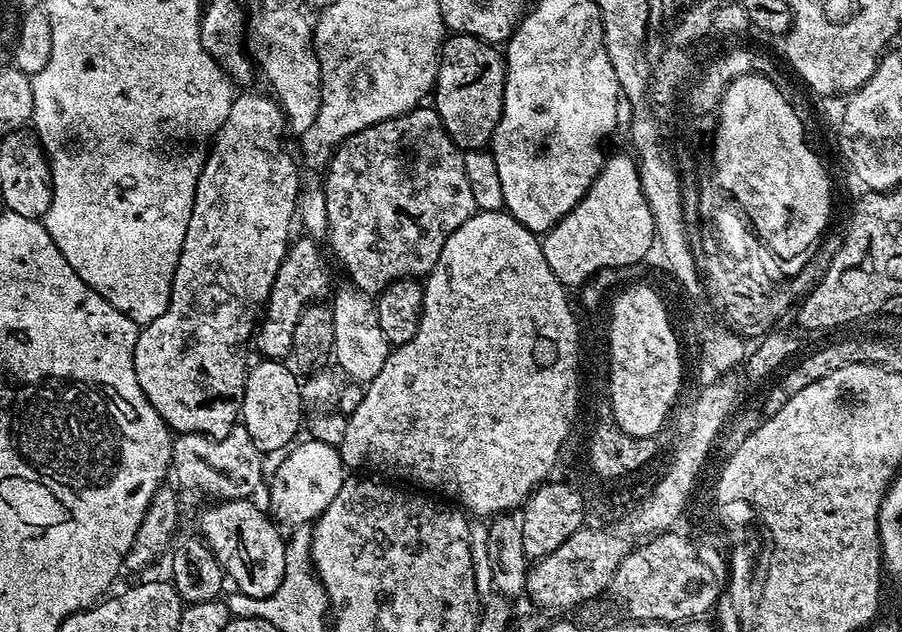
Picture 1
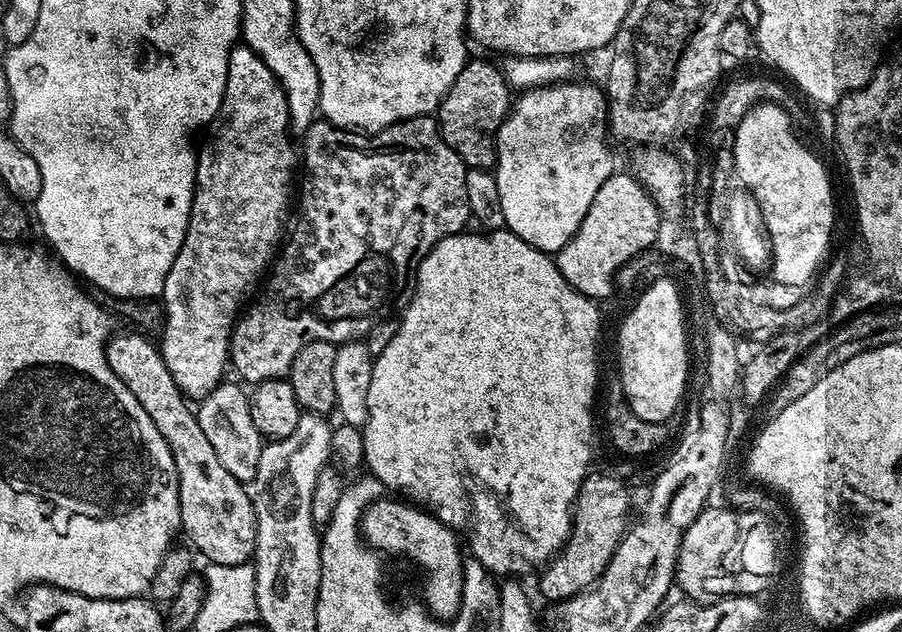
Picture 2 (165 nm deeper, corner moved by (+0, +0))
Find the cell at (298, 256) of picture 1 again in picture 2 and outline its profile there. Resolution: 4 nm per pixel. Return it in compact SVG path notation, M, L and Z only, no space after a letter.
M431 115L415 116L409 120L399 120L397 124L391 124L389 128L384 128L380 132L371 134L357 134L352 130L342 130L338 126L331 124L329 120L317 118L304 133L304 156L302 152L302 174L308 178L308 188L299 185L298 204L300 200L300 221L296 224L296 229L292 232L292 237L283 245L278 259L271 265L270 275L263 285L264 293L260 296L260 301L237 319L236 327L232 329L232 347L230 349L230 364L241 376L241 381L249 380L249 385L255 386L263 380L278 380L287 377L290 366L302 350L310 342L325 340L337 346L346 344L348 341L359 341L367 337L367 334L379 320L387 320L403 313L411 302L413 294L416 292L416 275L420 269L420 263L442 242L442 238L457 235L469 227L470 213L466 202L466 174L462 158L446 146L446 142L440 137L439 123Z

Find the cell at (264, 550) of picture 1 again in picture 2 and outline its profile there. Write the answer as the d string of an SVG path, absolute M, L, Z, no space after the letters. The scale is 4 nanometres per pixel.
M136 330L128 331L132 332L124 332L121 336L116 334L109 339L106 345L108 365L110 370L114 370L117 378L124 383L126 390L130 390L130 394L134 394L134 398L138 398L138 406L142 406L142 410L146 410L146 414L150 414L150 422L154 422L157 433L162 434L162 438L166 438L166 442L170 446L174 466L178 470L180 526L183 535L188 535L189 542L187 541L187 543L197 553L200 551L205 556L205 561L214 564L238 566L249 563L256 550L256 515L249 489L238 478L234 478L234 474L230 474L230 470L226 470L226 466L222 466L218 454L214 454L214 446L210 446L210 441L206 439L202 426L198 426L198 418L189 397L185 396L174 382L170 370L166 370L159 347L153 341L151 344L144 337L147 335Z

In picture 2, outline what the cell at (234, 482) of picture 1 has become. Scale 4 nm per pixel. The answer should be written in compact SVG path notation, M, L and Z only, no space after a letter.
M222 382L209 396L199 401L195 409L198 426L206 433L210 446L214 446L214 454L218 454L222 466L234 474L242 482L251 482L256 477L258 458L262 447L262 437L254 426L254 418L250 414L252 405L249 393L239 388L241 385Z

